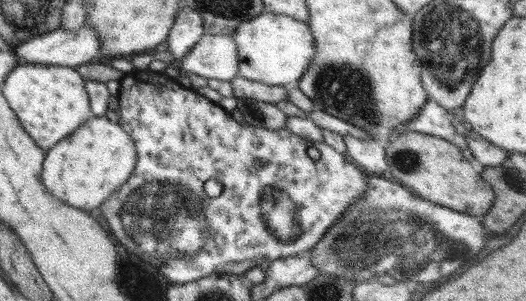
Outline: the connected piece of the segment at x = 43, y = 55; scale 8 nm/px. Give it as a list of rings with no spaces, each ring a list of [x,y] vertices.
[[[84,24],[78,30],[69,31],[61,26],[52,32],[40,36],[33,36],[31,39],[21,42],[16,47],[16,57],[18,64],[40,64],[40,65],[60,65],[78,67],[85,63],[100,60],[102,54],[101,40],[89,24]]]

